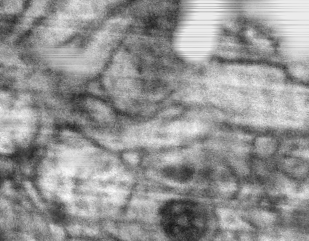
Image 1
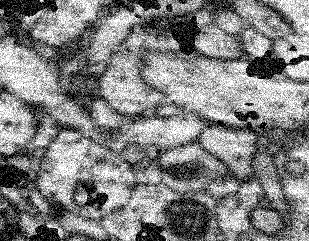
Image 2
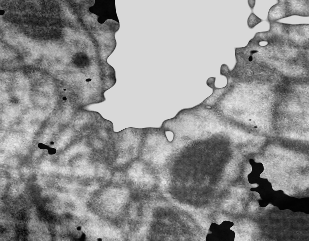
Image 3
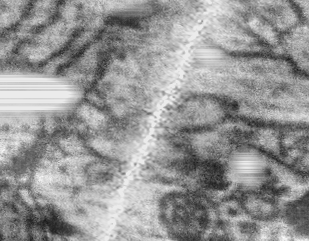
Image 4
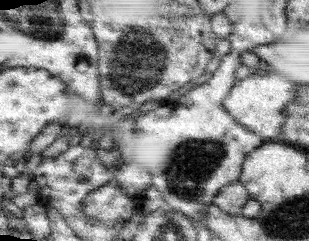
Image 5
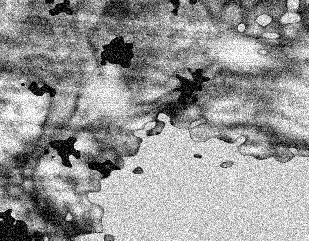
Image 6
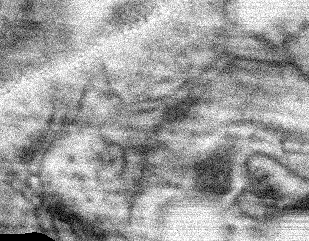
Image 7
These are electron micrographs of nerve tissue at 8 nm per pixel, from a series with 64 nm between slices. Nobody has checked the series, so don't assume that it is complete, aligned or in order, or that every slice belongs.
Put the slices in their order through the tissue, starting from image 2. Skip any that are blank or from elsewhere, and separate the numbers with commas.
2, 1, 4, 7, 6, 3, 5

